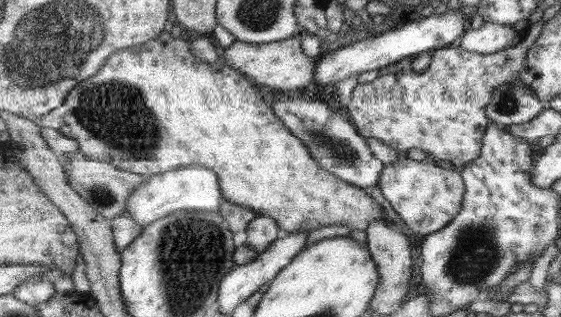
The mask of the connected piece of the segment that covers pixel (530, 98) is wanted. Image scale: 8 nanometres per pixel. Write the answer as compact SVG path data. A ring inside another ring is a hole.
M516 82L496 88L487 115L492 122L509 126L531 122L544 110L542 100L528 86Z

